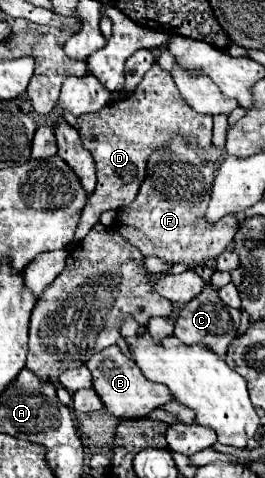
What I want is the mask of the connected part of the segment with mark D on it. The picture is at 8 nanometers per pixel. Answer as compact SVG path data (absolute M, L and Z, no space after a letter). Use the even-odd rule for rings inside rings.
M157 63L145 73L137 89L121 99L107 103L97 113L85 113L79 119L79 135L87 151L91 151L97 167L97 187L87 199L81 213L79 227L75 231L75 241L81 241L89 229L99 221L99 215L107 209L121 209L129 205L147 175L147 159L153 151L165 149L177 135L189 143L193 149L211 147L213 117L195 113L179 95L169 71L161 69Z

